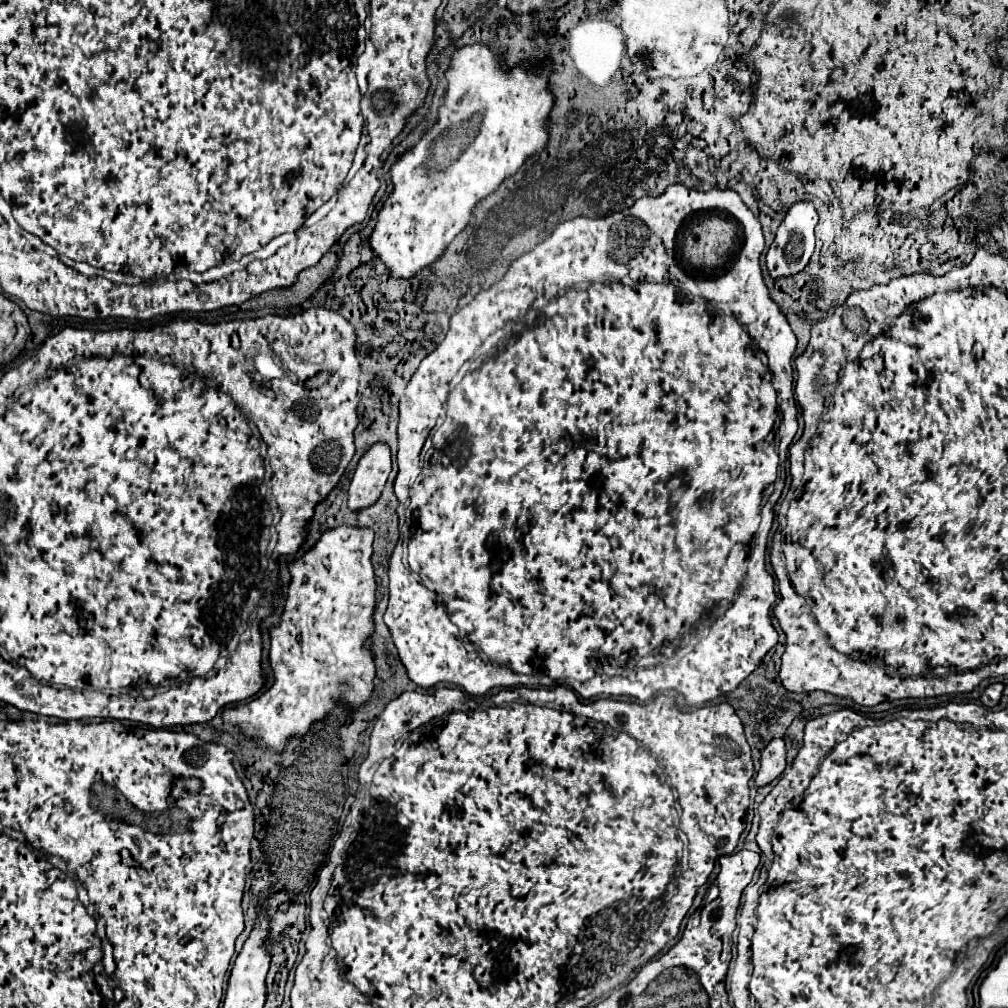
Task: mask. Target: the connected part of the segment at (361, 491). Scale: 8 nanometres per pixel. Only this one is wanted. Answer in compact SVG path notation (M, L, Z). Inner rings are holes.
M375 442L359 460L351 486L349 508L359 510L379 500L381 490L391 472L391 450L387 442Z

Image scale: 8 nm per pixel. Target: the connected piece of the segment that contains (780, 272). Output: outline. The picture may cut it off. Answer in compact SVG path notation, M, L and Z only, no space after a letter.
M799 200L799 202L791 204L791 208L787 210L787 214L785 214L785 218L783 218L779 230L777 230L777 236L775 236L771 248L767 250L767 256L765 256L767 270L769 270L771 278L791 276L791 274L801 272L807 266L807 262L809 262L811 254L813 254L813 248L815 248L813 230L817 226L817 220L819 220L819 216L817 216L817 210L815 210L813 202Z

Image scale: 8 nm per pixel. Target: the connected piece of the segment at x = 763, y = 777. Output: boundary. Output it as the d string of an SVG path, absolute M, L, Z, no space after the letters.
M773 738L765 746L759 762L761 762L761 766L755 776L755 784L763 786L763 784L773 782L785 770L785 742L783 742L783 738Z

